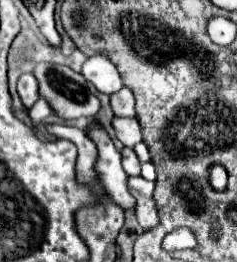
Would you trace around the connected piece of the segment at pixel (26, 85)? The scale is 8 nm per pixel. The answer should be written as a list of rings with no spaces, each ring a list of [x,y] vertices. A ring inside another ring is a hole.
[[[26,73],[18,79],[18,95],[20,95],[26,109],[30,109],[40,99],[38,83],[36,83],[36,77],[32,73]]]

